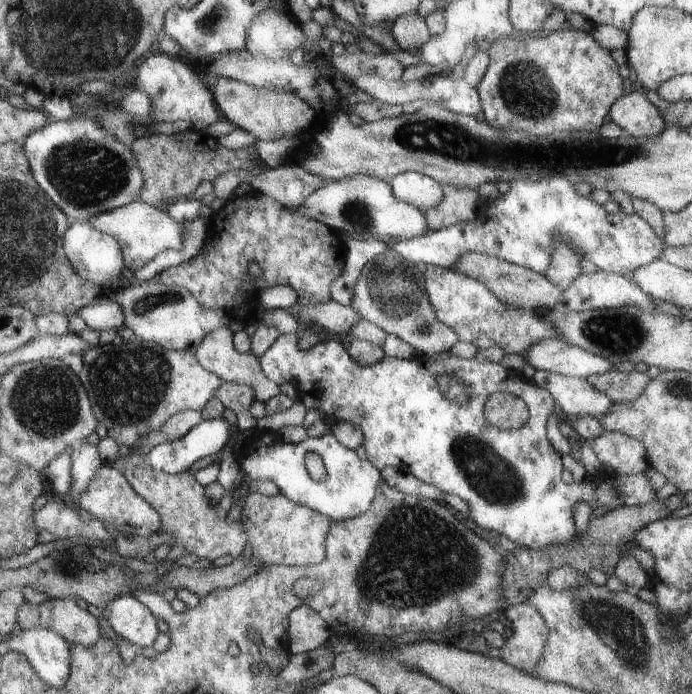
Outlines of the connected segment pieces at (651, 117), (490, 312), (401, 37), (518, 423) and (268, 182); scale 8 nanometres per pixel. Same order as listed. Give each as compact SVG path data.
M639 88L613 102L607 122L617 124L623 134L633 138L655 138L665 130L661 112L645 100L645 92Z
M427 266L423 272L425 292L429 304L433 308L435 318L449 326L459 342L475 344L477 350L485 350L491 346L501 346L507 354L523 354L529 346L541 340L557 338L551 324L543 320L543 316L535 316L531 310L515 310L503 302L499 302L485 284L457 272L439 266Z
M407 14L407 16L399 16L393 26L389 28L397 48L401 52L413 52L417 54L417 50L431 38L427 26L425 26L425 20L419 18L419 14Z
M493 392L483 408L483 416L489 426L495 426L499 430L517 430L521 428L527 418L527 404L513 396L513 394L503 394L503 392Z
M295 162L277 166L277 168L271 168L271 170L265 168L265 170L259 170L259 172L253 172L253 170L231 170L231 172L223 172L223 174L219 174L219 176L213 180L215 196L227 200L239 184L249 184L255 192L261 192L261 194L265 194L267 198L277 200L277 202L279 202L281 206L285 206L287 210L297 210L297 208L301 206L301 202L303 202L311 192L323 188L323 186L327 184L327 180L321 178L321 176L309 174L307 170L299 168Z

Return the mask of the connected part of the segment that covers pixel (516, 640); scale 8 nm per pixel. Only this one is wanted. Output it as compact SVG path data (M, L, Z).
M527 602L509 606L503 614L511 622L513 632L499 648L499 660L535 676L535 666L541 660L541 652L549 634L543 616Z

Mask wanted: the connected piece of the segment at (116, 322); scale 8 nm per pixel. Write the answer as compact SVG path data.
M107 300L105 304L89 304L89 306L83 306L77 316L85 322L85 326L89 330L95 330L95 332L101 332L101 330L109 330L109 328L121 328L123 326L123 312L121 308L117 306L117 302L111 302Z

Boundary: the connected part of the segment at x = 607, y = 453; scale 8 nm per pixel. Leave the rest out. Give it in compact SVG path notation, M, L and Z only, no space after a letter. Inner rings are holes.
M603 432L591 440L589 446L593 448L593 454L601 466L611 470L615 476L637 476L645 474L649 468L645 446L631 436L619 432Z

